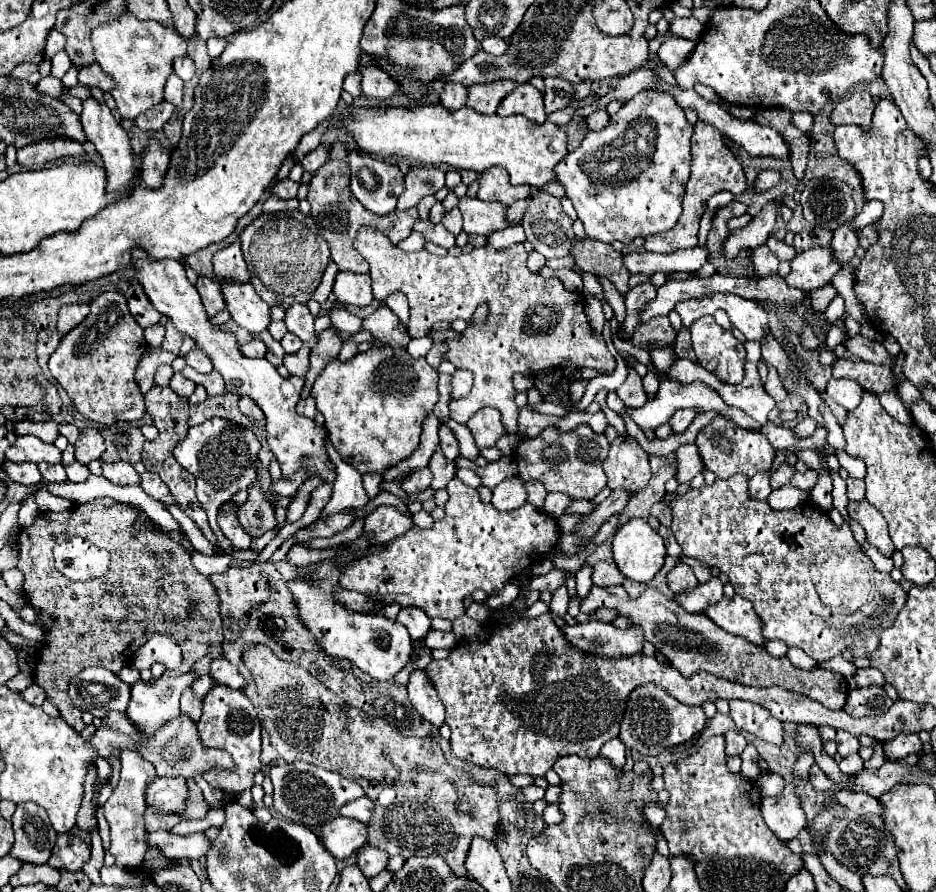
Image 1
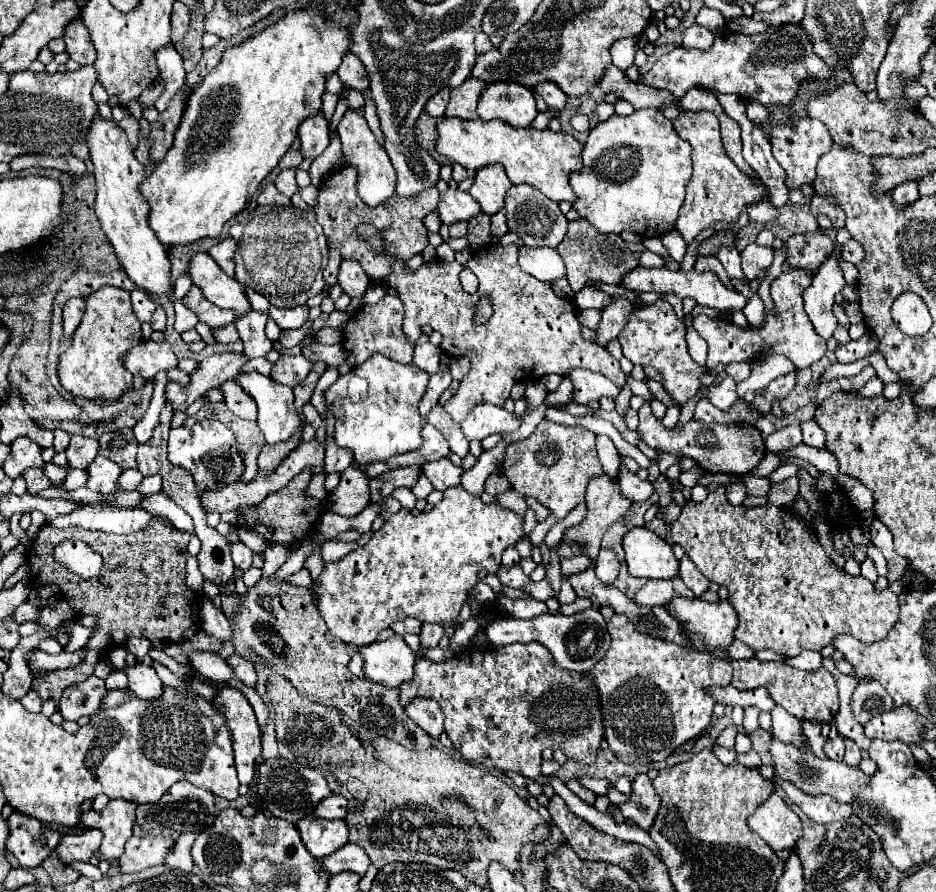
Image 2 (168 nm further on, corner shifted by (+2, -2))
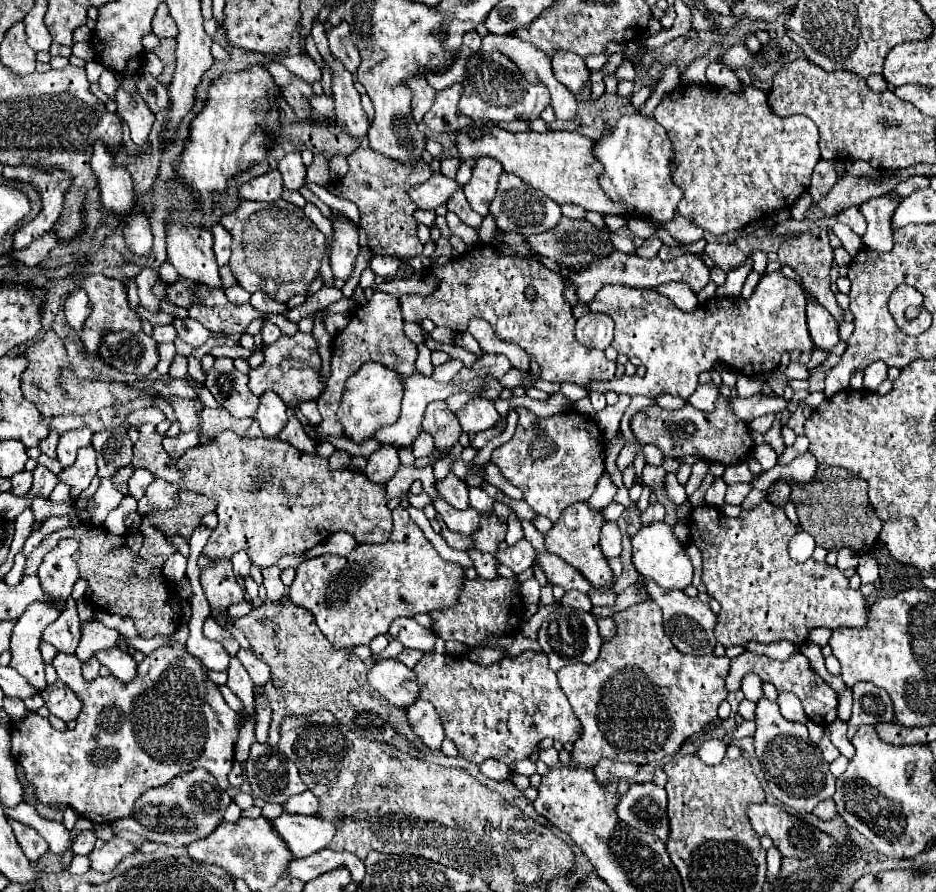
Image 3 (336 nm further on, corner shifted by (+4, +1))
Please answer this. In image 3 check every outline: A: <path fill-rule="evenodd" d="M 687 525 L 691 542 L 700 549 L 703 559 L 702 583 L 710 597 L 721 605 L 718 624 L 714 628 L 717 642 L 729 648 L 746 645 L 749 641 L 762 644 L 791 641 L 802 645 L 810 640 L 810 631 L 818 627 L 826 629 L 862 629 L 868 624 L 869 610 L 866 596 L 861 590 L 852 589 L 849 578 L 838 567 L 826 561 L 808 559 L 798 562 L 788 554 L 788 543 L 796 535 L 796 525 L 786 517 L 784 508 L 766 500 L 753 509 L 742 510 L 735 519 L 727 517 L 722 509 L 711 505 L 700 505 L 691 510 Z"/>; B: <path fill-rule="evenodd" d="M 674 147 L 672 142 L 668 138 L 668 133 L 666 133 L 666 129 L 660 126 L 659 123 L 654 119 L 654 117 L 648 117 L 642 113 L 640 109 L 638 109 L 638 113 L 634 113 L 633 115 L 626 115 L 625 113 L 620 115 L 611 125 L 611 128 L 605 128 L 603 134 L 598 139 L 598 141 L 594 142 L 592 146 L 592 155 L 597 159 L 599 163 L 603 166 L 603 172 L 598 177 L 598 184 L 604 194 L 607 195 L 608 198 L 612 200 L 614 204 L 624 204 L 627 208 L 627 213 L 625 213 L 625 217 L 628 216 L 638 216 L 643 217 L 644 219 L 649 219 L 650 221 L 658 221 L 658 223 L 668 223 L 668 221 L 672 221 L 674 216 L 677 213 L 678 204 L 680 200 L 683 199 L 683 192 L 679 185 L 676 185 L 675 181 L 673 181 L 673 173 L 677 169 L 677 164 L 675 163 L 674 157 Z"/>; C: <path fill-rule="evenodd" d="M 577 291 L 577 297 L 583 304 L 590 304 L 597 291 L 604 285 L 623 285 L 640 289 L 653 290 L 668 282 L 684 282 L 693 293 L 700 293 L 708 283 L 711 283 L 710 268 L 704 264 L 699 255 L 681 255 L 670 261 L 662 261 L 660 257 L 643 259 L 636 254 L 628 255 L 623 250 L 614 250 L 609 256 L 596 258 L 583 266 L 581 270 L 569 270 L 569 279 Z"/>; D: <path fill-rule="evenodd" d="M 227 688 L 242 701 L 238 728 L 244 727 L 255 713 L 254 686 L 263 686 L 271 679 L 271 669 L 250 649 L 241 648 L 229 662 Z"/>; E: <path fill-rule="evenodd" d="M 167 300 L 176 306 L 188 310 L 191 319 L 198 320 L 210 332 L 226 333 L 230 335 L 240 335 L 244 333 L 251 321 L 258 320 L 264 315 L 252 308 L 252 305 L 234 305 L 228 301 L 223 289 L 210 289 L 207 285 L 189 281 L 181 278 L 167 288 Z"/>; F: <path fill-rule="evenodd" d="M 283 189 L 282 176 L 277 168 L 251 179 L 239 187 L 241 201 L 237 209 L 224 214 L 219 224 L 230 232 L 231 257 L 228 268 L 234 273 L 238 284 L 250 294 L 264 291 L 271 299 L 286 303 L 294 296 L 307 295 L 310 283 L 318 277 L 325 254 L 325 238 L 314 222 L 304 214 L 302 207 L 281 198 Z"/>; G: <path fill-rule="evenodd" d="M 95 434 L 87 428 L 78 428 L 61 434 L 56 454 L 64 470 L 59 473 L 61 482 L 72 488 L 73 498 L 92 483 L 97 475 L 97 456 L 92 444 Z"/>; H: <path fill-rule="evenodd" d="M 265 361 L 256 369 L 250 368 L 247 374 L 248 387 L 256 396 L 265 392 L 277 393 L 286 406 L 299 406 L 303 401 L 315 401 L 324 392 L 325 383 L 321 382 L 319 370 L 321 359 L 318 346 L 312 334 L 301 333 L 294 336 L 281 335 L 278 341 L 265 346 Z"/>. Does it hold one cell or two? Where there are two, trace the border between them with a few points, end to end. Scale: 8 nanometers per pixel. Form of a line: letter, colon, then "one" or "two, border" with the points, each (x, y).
A: one
B: one
C: one
D: two, border (234, 656), (239, 660), (239, 663), (255, 685)
E: one
F: two, border (241, 199), (260, 201), (280, 199)
G: two, border (91, 446), (82, 447), (77, 452), (75, 460), (64, 468)
H: one

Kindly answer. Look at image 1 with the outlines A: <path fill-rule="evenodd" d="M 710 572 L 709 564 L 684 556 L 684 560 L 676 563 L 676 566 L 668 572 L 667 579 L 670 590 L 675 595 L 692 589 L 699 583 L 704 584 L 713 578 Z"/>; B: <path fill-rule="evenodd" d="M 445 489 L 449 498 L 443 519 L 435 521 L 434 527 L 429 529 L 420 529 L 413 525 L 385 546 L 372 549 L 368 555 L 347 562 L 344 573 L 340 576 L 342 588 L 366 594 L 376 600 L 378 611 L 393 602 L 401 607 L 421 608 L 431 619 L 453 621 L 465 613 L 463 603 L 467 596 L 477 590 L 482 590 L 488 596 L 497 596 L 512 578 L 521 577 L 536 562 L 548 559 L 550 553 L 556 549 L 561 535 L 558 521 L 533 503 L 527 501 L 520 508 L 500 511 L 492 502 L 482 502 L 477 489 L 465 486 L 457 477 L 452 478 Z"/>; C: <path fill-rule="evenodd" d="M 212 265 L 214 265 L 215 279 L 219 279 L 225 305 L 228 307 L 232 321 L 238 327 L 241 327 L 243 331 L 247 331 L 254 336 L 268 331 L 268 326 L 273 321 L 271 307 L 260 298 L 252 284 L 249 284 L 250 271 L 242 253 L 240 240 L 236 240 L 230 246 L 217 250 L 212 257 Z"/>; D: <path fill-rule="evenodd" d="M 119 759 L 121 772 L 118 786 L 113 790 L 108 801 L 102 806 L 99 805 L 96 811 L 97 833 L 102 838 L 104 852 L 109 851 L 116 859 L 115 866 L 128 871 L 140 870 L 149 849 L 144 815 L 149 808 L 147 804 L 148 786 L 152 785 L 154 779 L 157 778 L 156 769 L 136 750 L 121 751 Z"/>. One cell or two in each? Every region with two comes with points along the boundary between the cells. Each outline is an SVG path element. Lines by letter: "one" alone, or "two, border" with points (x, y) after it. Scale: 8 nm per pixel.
A: two, border (681, 562), (684, 562), (692, 570), (698, 583)
B: one
C: two, border (219, 281), (234, 280), (248, 283)
D: two, border (102, 805), (102, 813), (109, 827), (109, 850)

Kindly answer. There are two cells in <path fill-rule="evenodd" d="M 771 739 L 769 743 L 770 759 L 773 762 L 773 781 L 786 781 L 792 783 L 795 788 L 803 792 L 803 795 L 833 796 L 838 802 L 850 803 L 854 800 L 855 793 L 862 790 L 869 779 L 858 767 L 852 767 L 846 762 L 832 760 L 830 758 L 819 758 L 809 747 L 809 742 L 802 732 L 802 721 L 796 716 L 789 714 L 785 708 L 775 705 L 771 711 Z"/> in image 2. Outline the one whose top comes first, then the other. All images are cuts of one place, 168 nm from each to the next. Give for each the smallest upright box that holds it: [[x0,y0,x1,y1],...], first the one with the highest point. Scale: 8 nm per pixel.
[[771,705,809,749],[769,735,869,803]]

